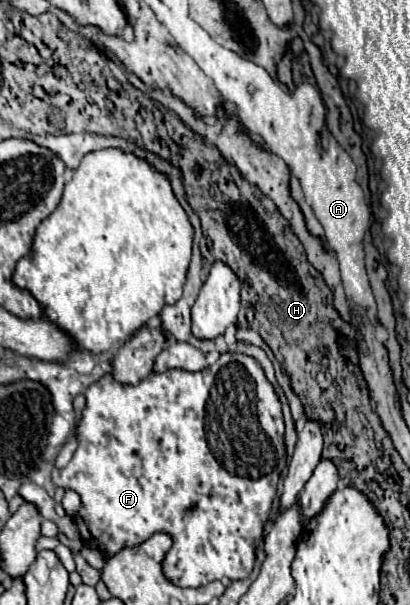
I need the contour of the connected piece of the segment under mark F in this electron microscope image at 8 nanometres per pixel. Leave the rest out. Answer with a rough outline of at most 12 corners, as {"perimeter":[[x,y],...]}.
{"perimeter":[[259,362],[111,374],[53,470],[107,558],[247,578],[285,466]]}

